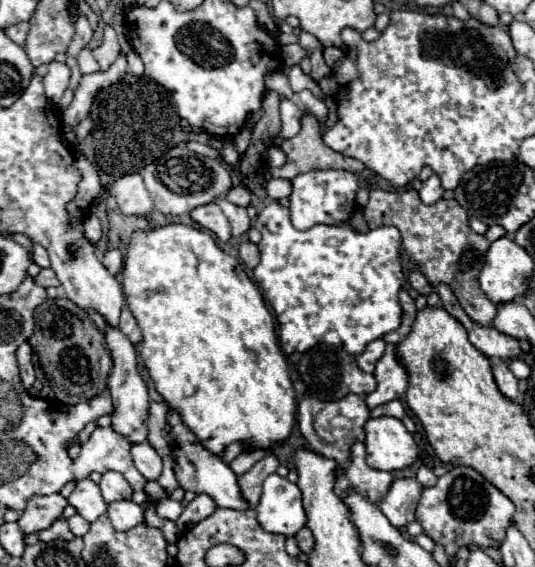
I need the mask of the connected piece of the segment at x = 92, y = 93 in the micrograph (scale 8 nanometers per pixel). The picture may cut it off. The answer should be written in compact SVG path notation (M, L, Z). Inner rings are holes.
M120 53L118 59L110 65L108 71L102 71L102 73L92 73L92 75L82 75L78 87L74 89L74 101L70 103L70 107L64 111L64 115L70 115L70 117L78 117L78 123L82 119L88 117L90 113L90 107L92 103L96 101L98 93L104 91L106 87L110 85L116 85L124 79L126 75L126 55Z

